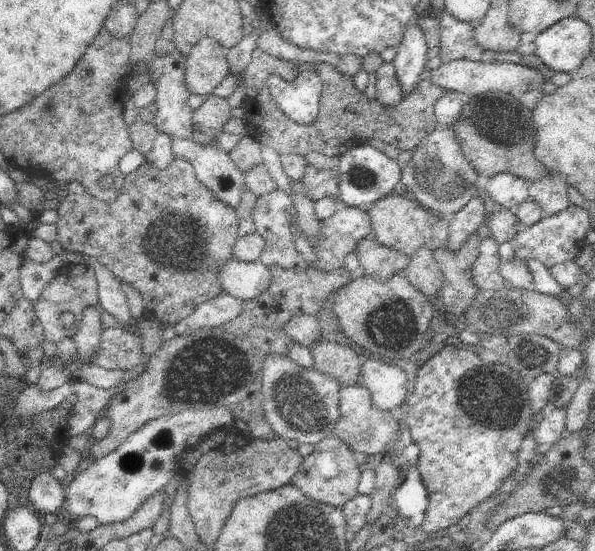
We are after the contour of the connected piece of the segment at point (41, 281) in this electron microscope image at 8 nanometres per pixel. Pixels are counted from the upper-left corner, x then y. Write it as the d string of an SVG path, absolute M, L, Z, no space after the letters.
M56 255L46 264L37 264L28 257L20 267L20 282L23 295L29 298L31 303L37 302L39 294L43 294L43 288L57 276L58 273L68 270L61 256Z

